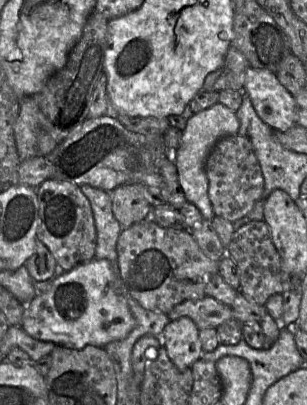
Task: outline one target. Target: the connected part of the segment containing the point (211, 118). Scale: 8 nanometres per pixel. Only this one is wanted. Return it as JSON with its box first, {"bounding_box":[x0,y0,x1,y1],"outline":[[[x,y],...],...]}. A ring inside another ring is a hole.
{"bounding_box":[167,103,240,221],"outline":[[[216,103],[206,110],[194,113],[183,130],[179,147],[171,149],[171,153],[168,151],[167,158],[177,166],[179,181],[187,201],[197,206],[204,219],[212,221],[215,216],[208,196],[208,178],[205,172],[206,159],[216,142],[222,137],[237,135],[239,126],[240,122],[236,112],[223,104]]]}

